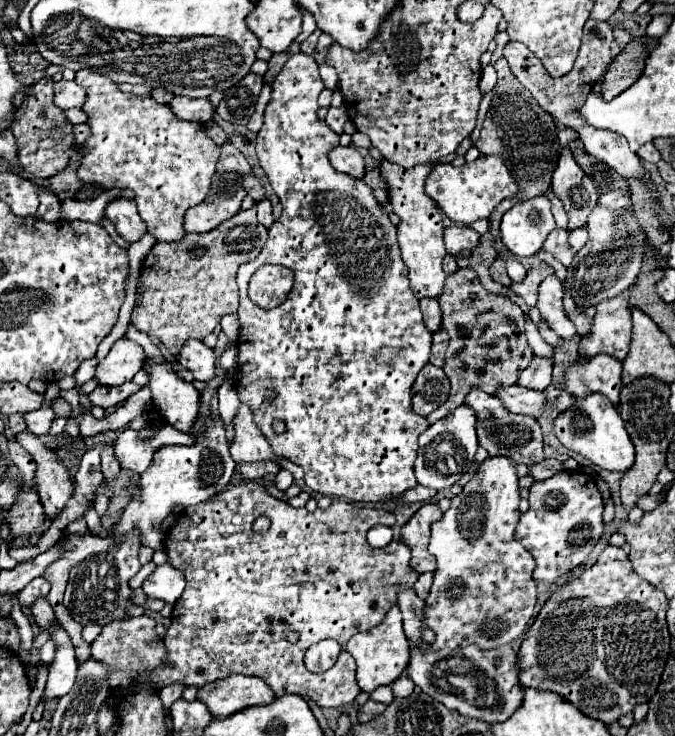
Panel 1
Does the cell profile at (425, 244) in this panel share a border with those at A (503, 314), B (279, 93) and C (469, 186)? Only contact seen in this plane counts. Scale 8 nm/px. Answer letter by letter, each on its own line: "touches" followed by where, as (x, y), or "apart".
A: touches (443, 288)
B: touches (405, 265)
C: touches (428, 194)

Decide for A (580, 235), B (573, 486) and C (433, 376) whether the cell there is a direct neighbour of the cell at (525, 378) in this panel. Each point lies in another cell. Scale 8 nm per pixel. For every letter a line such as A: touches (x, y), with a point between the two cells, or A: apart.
A: apart
B: apart
C: apart

